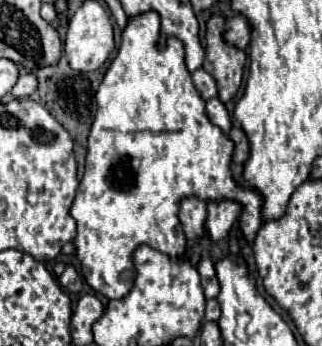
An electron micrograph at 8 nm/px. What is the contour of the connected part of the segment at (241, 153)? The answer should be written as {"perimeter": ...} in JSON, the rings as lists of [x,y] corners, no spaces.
{"perimeter":[[[238,125],[232,127],[232,131],[228,133],[228,137],[230,137],[230,139],[234,141],[234,145],[236,145],[236,151],[234,151],[234,163],[242,165],[242,163],[248,159],[248,155],[250,155],[250,143],[248,143],[248,137],[246,137],[246,133],[242,131],[242,127],[238,127]]]}

